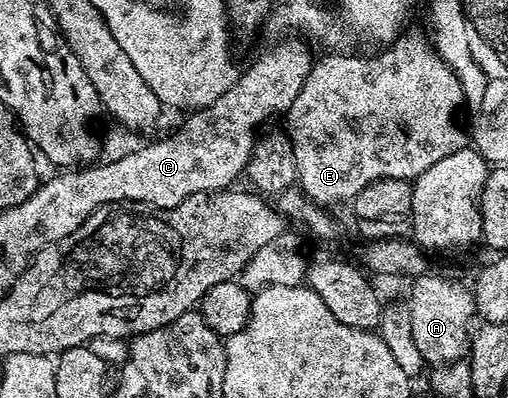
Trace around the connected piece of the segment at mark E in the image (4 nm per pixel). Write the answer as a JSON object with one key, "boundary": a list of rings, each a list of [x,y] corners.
{"boundary":[[[405,31],[391,45],[380,52],[384,53],[372,58],[352,57],[356,55],[328,55],[325,61],[317,60],[313,64],[310,75],[306,75],[306,83],[302,87],[302,91],[298,91],[298,99],[294,99],[294,103],[290,103],[288,108],[286,132],[296,152],[298,185],[307,197],[313,197],[319,205],[337,207],[336,205],[342,204],[343,201],[351,203],[371,181],[377,181],[383,177],[397,177],[403,181],[411,182],[418,175],[422,175],[422,171],[426,171],[426,167],[434,167],[434,163],[438,163],[438,159],[446,159],[446,155],[465,148],[464,133],[456,126],[456,108],[459,105],[461,108],[464,101],[464,88],[458,75],[436,52],[436,46],[432,44],[431,40],[425,34],[423,37],[420,33]]]}

